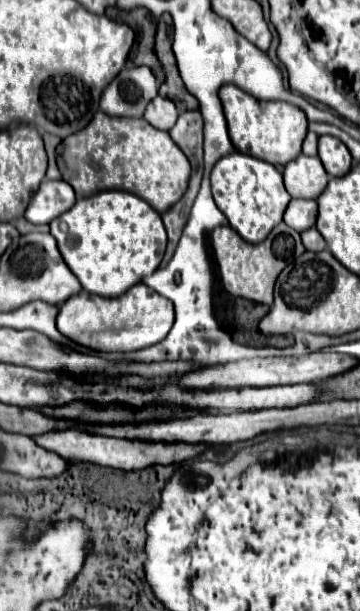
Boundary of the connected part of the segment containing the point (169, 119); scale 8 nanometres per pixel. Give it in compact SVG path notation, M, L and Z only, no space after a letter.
M154 97L154 101L150 101L146 111L144 111L144 119L150 125L154 125L156 129L168 131L178 119L178 109L176 109L176 105L170 99Z

